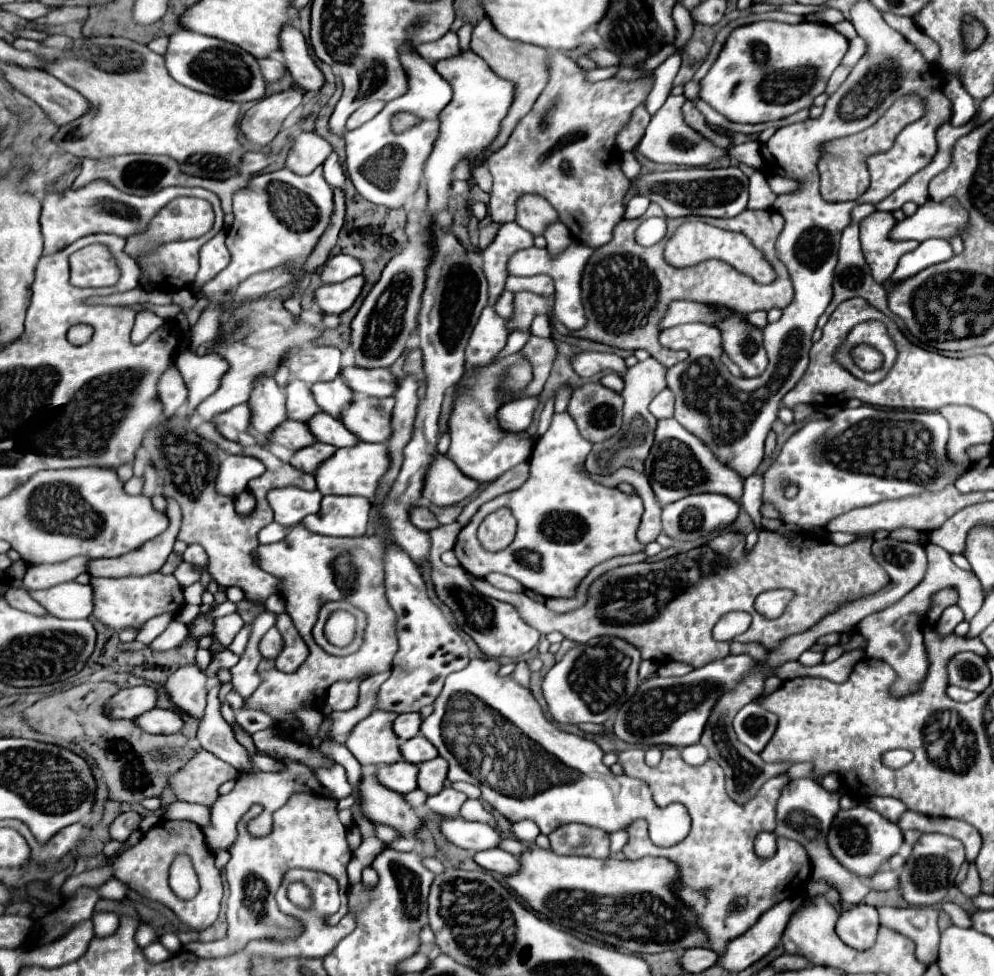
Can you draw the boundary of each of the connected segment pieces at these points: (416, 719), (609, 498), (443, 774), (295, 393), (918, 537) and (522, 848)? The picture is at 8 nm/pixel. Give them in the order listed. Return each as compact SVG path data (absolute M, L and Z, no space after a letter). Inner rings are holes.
M403 713L403 715L397 717L393 729L401 739L411 739L411 737L415 737L419 733L421 723L423 723L421 713Z
M555 413L547 433L535 439L529 457L529 479L519 489L485 503L469 525L461 529L453 547L461 567L477 579L493 571L511 575L525 589L543 597L575 597L579 583L595 565L619 555L643 551L645 547L637 541L643 509L641 497L595 483L583 471L591 447L593 443L581 437L569 413ZM501 507L511 509L517 519L517 535L507 549L491 553L481 547L477 529L487 513Z
M435 757L433 761L425 761L419 765L419 789L427 791L429 795L439 793L445 787L447 779L447 761L443 757Z
M303 381L290 382L286 387L289 395L286 399L287 416L297 421L307 421L309 417L321 413L319 405L315 403L307 383Z
M895 529L889 533L889 537L897 539L897 541L909 541L909 543L927 543L927 535L917 533L913 529Z
M503 839L501 841L501 847L505 849L505 851L509 851L511 855L521 855L521 853L525 853L527 849L529 849L529 845L527 843L523 843L523 841L519 841L519 839Z

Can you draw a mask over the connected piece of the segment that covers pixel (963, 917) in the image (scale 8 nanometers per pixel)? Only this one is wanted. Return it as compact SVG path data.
M943 903L943 905L941 905L941 909L943 909L945 913L949 913L949 915L951 915L953 925L957 925L957 927L971 927L971 925L973 925L971 915L969 915L969 913L965 913L959 905L953 905L953 903Z

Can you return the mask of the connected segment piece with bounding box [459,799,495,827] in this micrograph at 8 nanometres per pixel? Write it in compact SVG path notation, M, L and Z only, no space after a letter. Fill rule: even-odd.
M467 799L465 805L459 811L459 817L467 819L467 821L481 821L481 823L487 823L487 825L495 827L493 817L483 809L483 805L477 799Z

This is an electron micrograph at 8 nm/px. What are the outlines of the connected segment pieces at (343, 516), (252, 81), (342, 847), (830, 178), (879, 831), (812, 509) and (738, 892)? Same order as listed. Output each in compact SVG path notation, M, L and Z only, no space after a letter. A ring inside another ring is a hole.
M327 495L321 501L317 515L303 519L303 525L321 535L333 537L359 537L367 533L371 501L365 497L339 497Z
M181 29L171 35L165 63L171 77L193 91L209 93L235 103L257 101L265 97L267 83L261 75L257 59L245 53L241 47L229 45L227 41L217 41L215 37L205 37L201 33L193 33L191 29Z
M293 793L293 797L273 813L273 829L265 837L253 837L247 831L247 821L257 817L263 807L253 805L251 811L239 823L239 837L231 847L231 861L225 867L229 881L229 899L227 899L227 923L229 933L225 939L205 943L199 947L199 957L225 957L245 947L247 941L259 937L295 937L301 931L297 921L283 915L277 907L275 893L281 885L283 873L293 867L317 869L321 873L333 875L339 883L340 899L339 917L343 918L348 909L347 873L345 867L351 861L352 851L345 841L347 827L337 817L337 801L315 795L315 793Z
M909 95L910 98L901 97L897 99L887 113L869 129L845 137L841 141L829 141L823 145L821 159L817 163L819 173L821 173L821 193L827 197L827 201L855 201L865 189L869 187L869 171L865 165L865 159L873 153L881 153L889 149L889 141L897 137L897 133L902 131L908 124L920 119L925 114L925 103L917 95Z
M857 803L853 809L837 813L827 835L827 843L835 859L841 861L849 871L857 873L859 877L873 877L879 867L901 849L903 833L897 823L887 821L877 811L869 809L865 803Z
M861 405L857 409L841 409L835 417L823 417L809 421L783 445L779 457L763 473L765 491L763 499L771 501L785 523L795 523L801 529L825 527L833 517L857 507L869 507L885 499L901 499L921 495L925 491L941 491L953 485L967 467L957 465L947 455L949 423L939 411L885 411ZM785 485L797 485L799 493L793 499L785 499Z
M631 747L619 753L619 763L627 775L649 783L653 801L659 807L667 807L669 803L683 803L693 819L689 837L669 849L653 845L647 833L647 821L639 819L627 829L629 843L625 845L623 853L627 859L639 859L643 855L667 857L679 865L681 885L677 885L677 895L693 897L695 893L701 893L707 897L707 903L695 907L695 911L709 935L709 949L717 951L717 945L725 945L725 939L735 939L753 927L767 909L801 893L803 885L809 881L811 863L805 849L797 841L777 837L777 851L769 859L759 857L753 849L757 833L775 831L777 797L789 783L787 773L771 777L763 789L759 789L757 797L745 805L739 805L725 793L723 769L713 759L693 767L683 761L679 749L667 747L663 751L661 763L657 767L649 767L645 763L645 749Z

